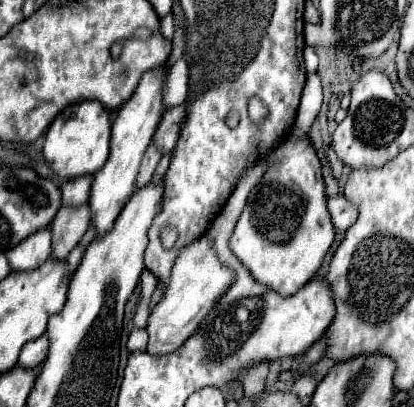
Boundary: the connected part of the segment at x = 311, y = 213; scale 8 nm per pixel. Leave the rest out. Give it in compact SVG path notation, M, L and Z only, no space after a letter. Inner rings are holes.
M288 140L250 192L246 208L230 236L230 250L252 276L278 292L296 294L320 268L334 242L334 224L326 208L324 180L316 150L308 140Z

